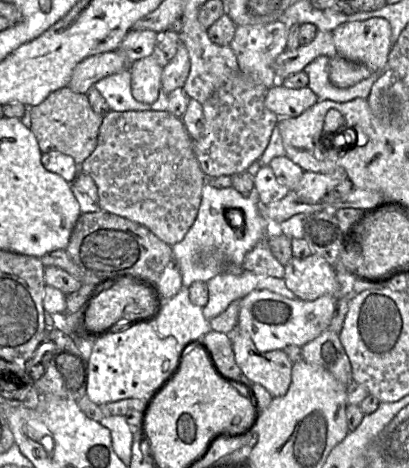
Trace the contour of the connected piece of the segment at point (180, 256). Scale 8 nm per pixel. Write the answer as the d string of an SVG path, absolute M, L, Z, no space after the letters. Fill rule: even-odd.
M205 183L202 189L201 203L197 218L184 239L172 247L173 258L178 262L183 286L189 287L196 281L208 282L215 276L224 273L220 267L207 267L201 263L200 253L205 249L218 249L223 252L231 263L230 267L242 267L244 258L259 241L268 238L270 222L260 212L258 208L259 196L253 187L249 196L244 197L233 186L218 189ZM239 207L244 207L248 211L249 225L246 235L241 232L242 227L237 223L244 224L244 216Z

